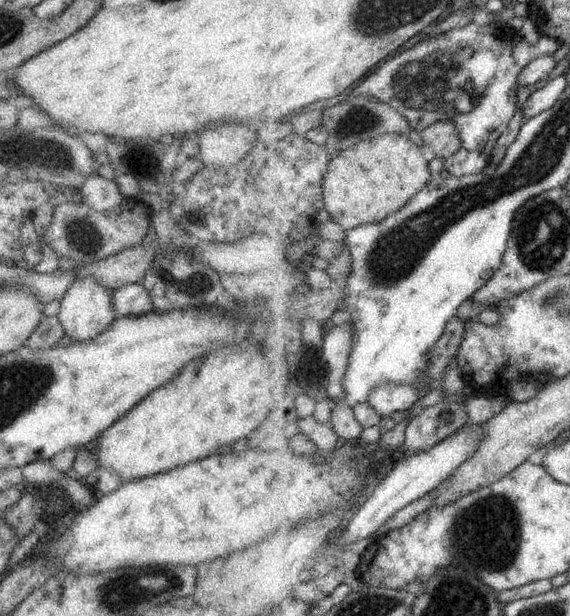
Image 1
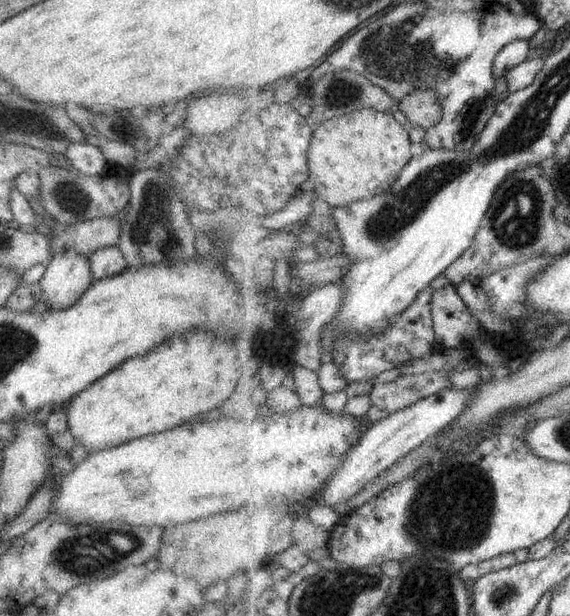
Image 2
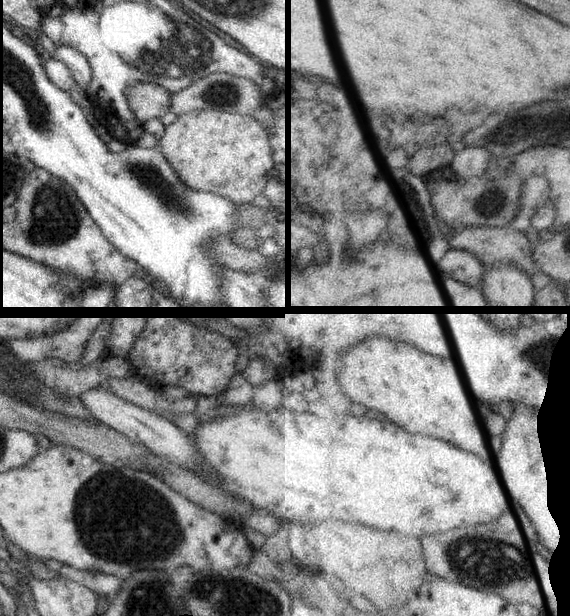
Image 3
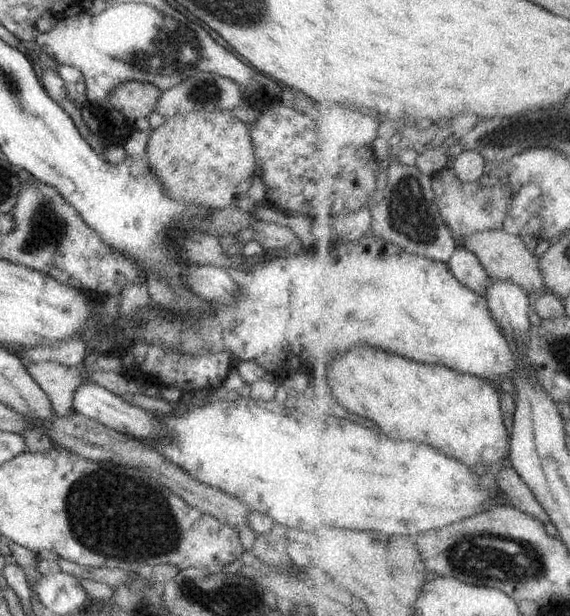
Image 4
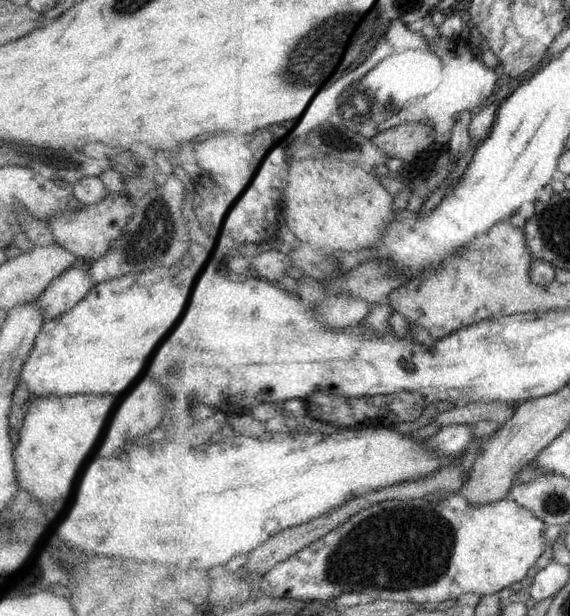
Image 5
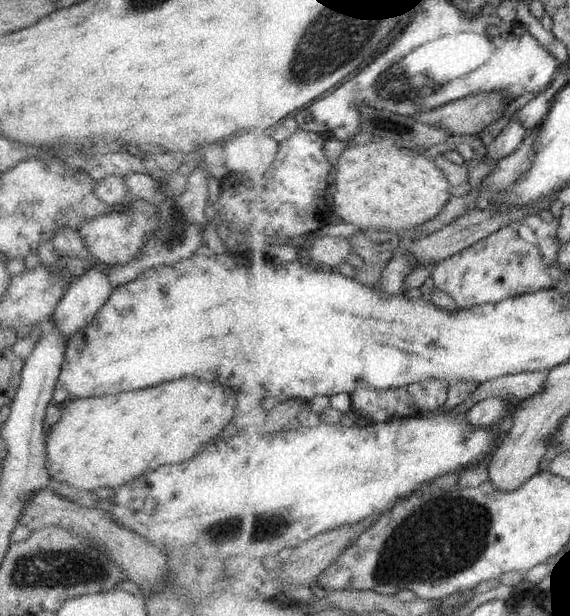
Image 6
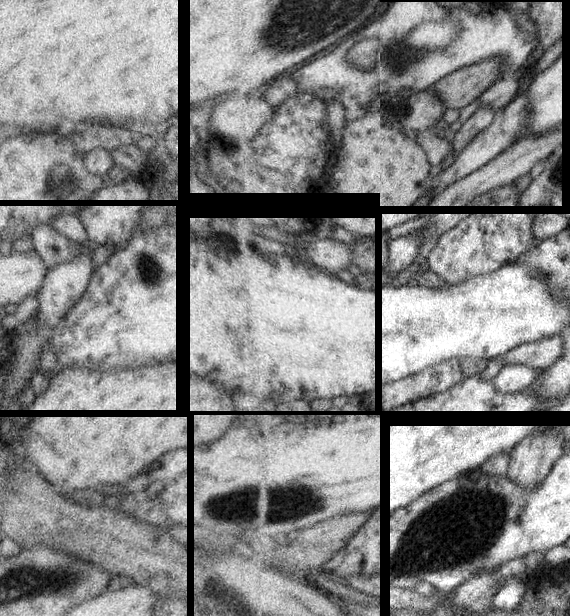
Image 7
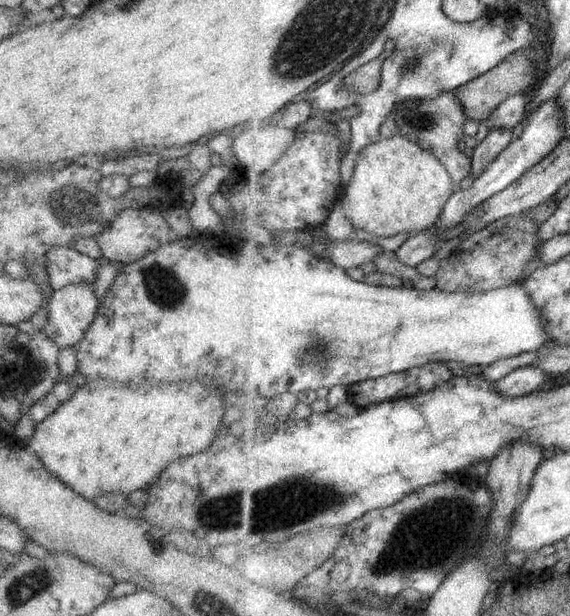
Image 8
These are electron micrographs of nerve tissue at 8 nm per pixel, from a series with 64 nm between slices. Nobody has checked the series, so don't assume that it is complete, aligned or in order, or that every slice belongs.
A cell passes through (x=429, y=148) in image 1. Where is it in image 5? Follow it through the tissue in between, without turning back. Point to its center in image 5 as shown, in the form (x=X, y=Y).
(x=407, y=142)

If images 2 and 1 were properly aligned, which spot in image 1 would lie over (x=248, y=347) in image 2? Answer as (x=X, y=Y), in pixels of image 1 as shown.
(x=281, y=376)

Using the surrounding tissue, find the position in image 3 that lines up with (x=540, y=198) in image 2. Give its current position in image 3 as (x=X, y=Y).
(x=31, y=197)

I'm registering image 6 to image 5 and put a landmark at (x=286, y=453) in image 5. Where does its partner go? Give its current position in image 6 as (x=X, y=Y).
(x=337, y=445)

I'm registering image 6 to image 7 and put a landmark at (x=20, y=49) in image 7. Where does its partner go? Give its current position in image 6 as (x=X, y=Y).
(x=46, y=75)

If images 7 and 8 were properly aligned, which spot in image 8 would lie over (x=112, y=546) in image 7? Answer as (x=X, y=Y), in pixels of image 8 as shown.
(x=122, y=549)

